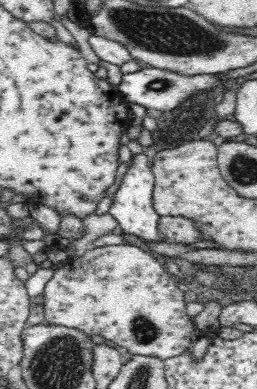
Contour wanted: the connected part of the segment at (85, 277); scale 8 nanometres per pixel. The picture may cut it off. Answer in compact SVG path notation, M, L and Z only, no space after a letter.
M126 243L102 246L102 248L89 248L84 252L84 254L82 254L82 256L80 256L80 258L68 259L67 262L57 265L52 280L46 284L46 288L39 300L43 304L45 317L48 323L54 323L68 328L75 328L92 336L95 334L96 336L104 336L106 340L119 344L133 355L154 356L166 360L188 351L191 345L191 330L193 329L193 322L186 310L184 293L185 292L180 290L178 287L176 278L166 270L164 262L155 259L147 250L145 251L140 247Z

